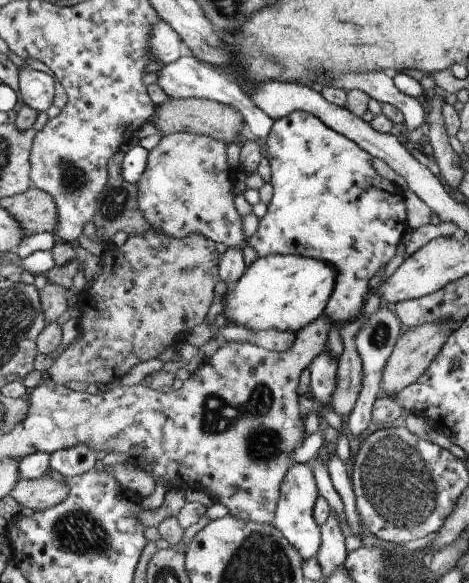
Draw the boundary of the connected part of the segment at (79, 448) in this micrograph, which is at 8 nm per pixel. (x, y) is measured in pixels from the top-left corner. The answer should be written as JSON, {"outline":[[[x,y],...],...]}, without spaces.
{"outline":[[[77,444],[53,453],[50,469],[62,476],[73,477],[91,471],[101,455],[87,444]]]}

